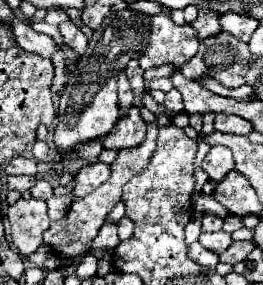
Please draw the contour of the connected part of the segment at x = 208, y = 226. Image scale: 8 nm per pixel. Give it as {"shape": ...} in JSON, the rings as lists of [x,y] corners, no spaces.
{"shape":[[[211,212],[203,214],[203,230],[205,232],[217,232],[217,230],[221,230],[221,226],[223,226],[223,220],[219,216],[215,216]]]}

